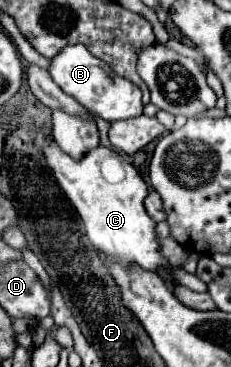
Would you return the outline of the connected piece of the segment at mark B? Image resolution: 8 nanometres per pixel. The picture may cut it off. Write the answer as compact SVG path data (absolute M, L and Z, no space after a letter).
M82 44L64 46L54 58L50 58L48 74L66 94L76 98L84 108L104 118L106 122L116 122L142 114L142 100L140 100L138 86L112 74L112 70L102 60L92 56Z

